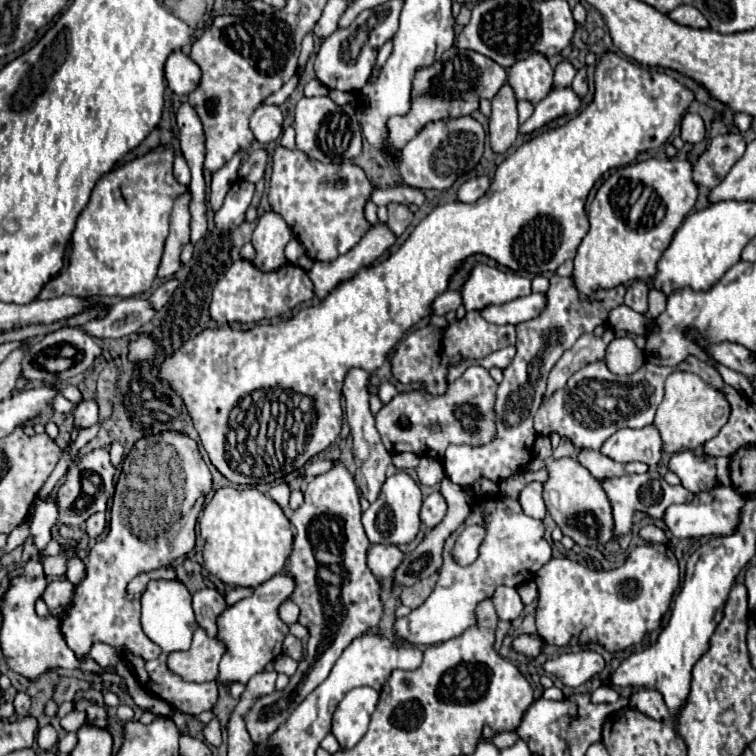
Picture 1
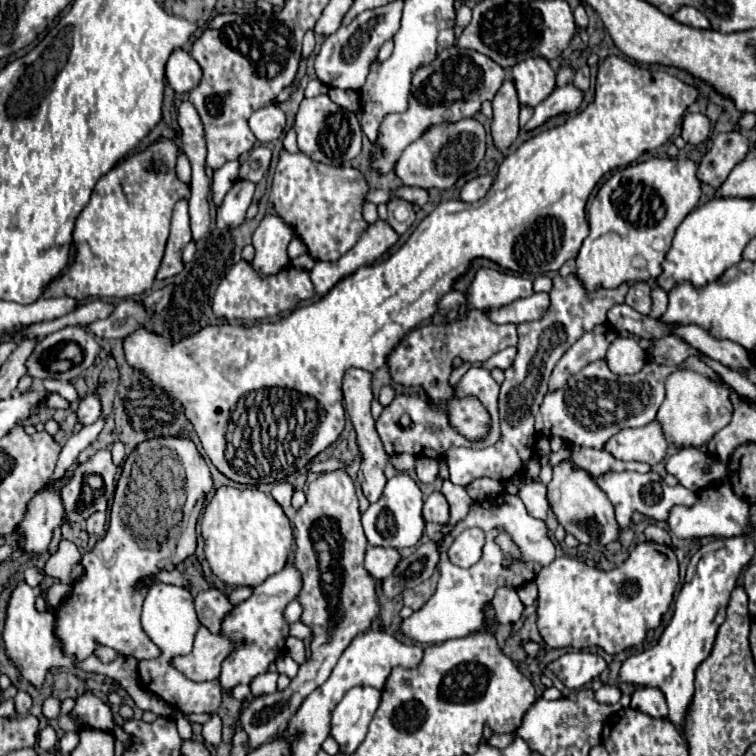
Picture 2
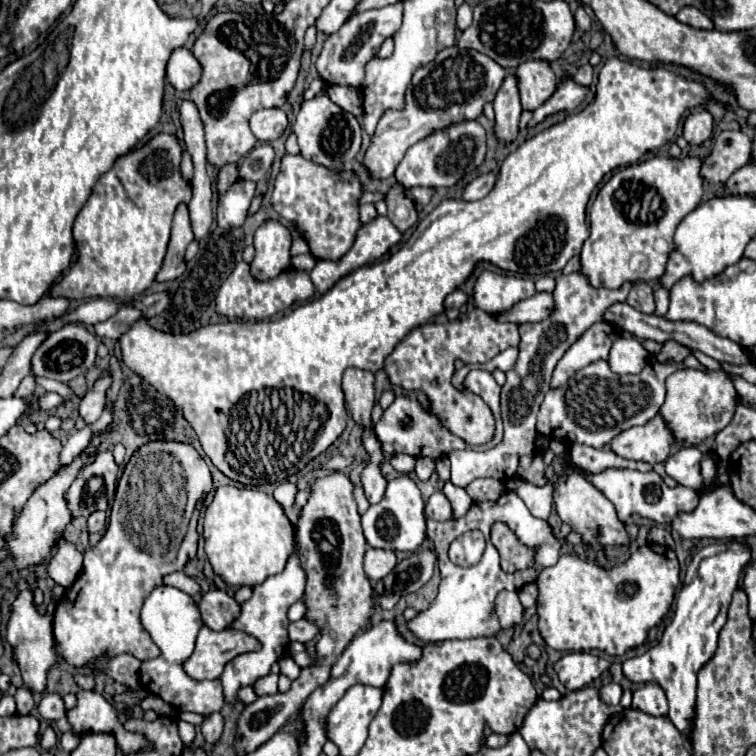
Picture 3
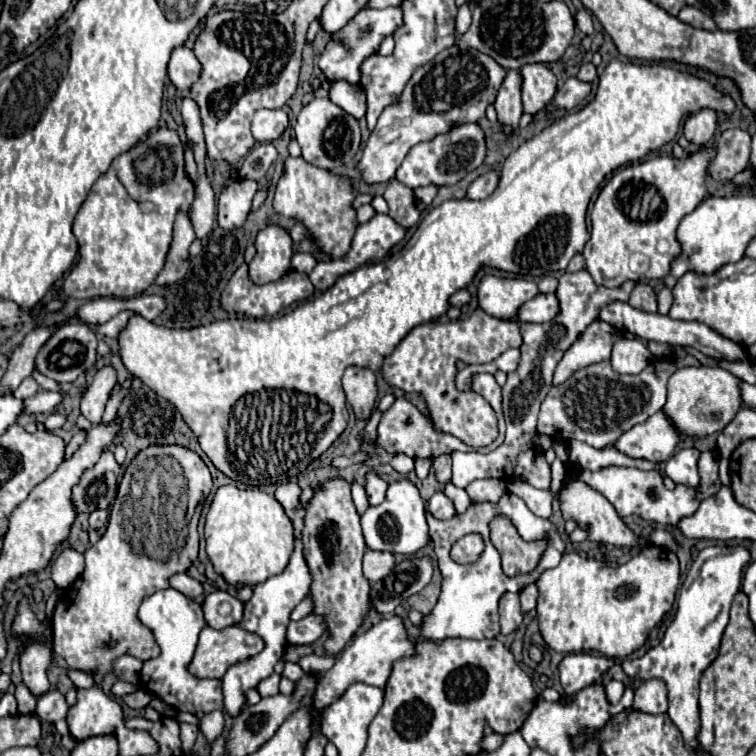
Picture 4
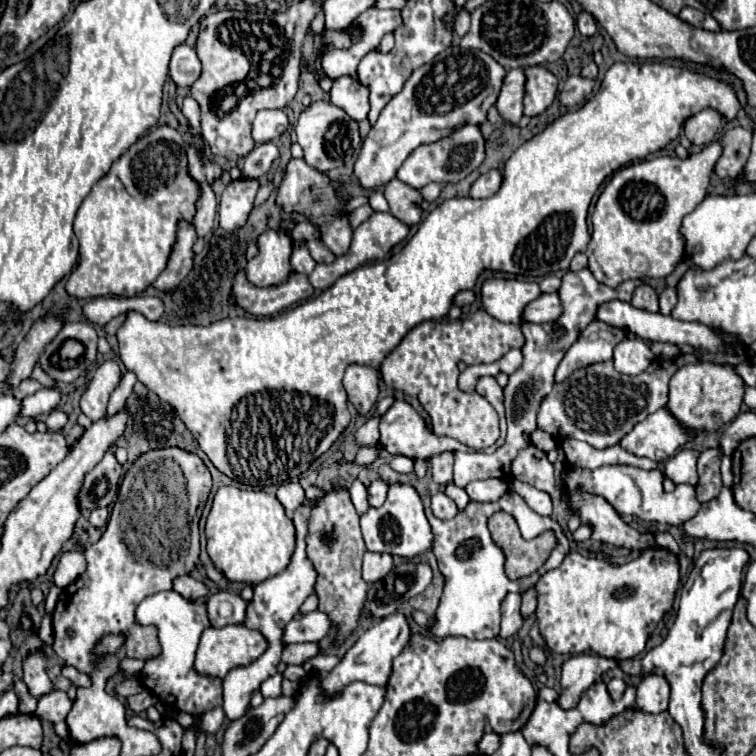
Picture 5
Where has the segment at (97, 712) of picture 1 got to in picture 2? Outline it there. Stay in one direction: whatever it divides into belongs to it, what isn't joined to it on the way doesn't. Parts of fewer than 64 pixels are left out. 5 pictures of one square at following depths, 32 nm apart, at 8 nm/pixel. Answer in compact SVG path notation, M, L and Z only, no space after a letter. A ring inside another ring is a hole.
M82 694L82 696L78 696L72 714L80 716L80 726L90 726L90 728L96 728L96 730L114 732L124 744L128 744L128 742L132 740L120 726L114 724L110 706L104 704L100 698L92 696L92 694Z

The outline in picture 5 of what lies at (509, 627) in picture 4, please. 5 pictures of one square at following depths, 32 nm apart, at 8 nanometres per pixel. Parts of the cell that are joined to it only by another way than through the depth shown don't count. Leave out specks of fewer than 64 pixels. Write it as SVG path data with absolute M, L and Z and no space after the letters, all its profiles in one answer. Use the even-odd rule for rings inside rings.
M508 594L504 596L504 604L500 608L502 612L502 630L500 636L508 638L514 636L522 626L522 614L520 614L520 594Z

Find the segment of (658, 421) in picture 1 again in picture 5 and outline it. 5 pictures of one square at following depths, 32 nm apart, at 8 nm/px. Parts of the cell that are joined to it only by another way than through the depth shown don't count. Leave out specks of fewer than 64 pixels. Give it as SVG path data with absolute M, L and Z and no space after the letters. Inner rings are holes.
M698 362L682 366L670 378L668 412L678 420L678 424L690 432L714 432L736 418L742 410L744 380L732 370L732 366L722 366L714 362Z

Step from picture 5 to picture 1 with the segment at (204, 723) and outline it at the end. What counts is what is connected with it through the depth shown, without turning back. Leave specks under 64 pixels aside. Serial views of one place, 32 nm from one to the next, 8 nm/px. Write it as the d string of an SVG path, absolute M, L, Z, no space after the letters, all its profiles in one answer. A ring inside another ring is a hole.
M214 718L212 722L206 724L206 728L204 728L204 738L206 738L206 742L208 742L210 746L214 746L214 748L218 748L218 746L222 744L222 730L220 730L218 718Z

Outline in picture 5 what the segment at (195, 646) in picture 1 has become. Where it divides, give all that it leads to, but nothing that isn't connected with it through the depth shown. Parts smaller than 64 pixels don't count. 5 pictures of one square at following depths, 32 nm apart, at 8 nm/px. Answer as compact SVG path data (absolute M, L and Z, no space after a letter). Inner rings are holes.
M224 626L220 630L206 628L202 632L200 646L198 646L198 652L196 652L196 672L200 672L202 676L224 678L232 668L246 666L252 660L256 660L258 656L265 652L267 647L268 642L260 632L248 630L244 626Z

